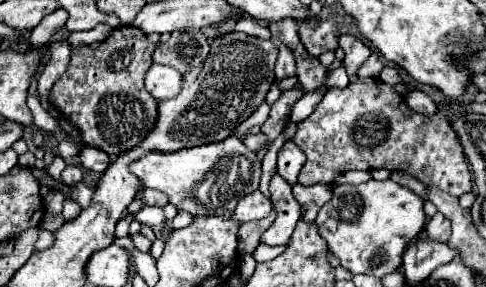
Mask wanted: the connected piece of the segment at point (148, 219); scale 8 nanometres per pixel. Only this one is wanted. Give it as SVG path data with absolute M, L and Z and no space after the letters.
M144 207L138 215L135 216L136 221L144 223L144 225L162 225L166 219L164 219L164 213L160 207Z

